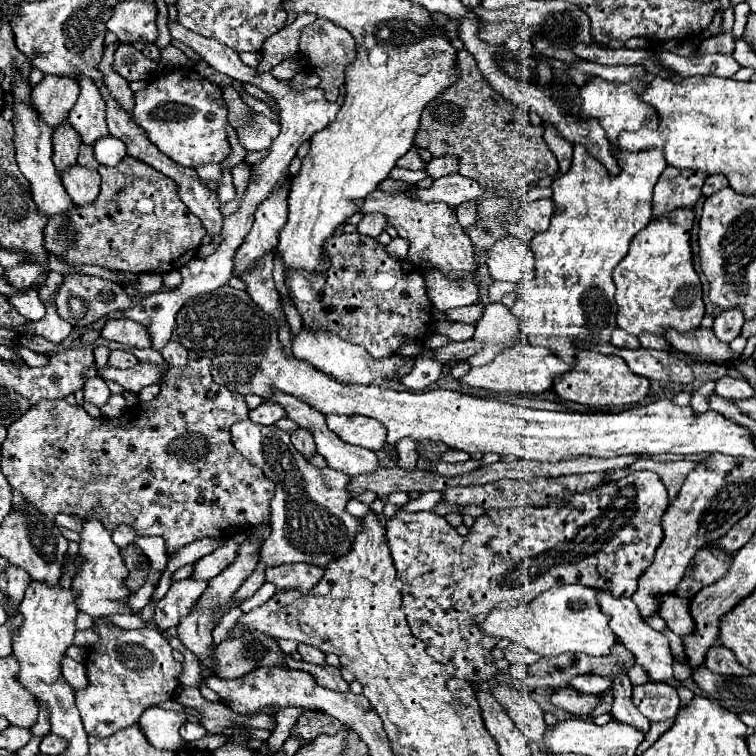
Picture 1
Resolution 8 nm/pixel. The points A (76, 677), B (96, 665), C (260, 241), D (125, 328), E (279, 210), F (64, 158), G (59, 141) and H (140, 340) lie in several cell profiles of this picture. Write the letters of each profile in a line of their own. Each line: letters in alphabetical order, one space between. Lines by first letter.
A
B
C E
D H
F G

